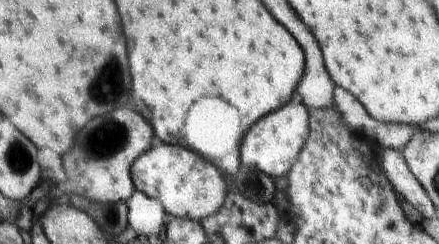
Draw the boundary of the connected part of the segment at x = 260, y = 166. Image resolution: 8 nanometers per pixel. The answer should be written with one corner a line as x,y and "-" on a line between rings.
290,101
254,123
241,143
240,166
249,171
264,173
272,180
287,175
310,134
307,109
302,102

